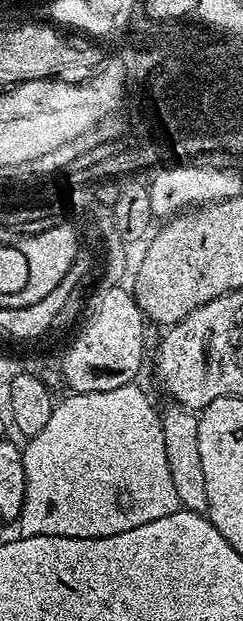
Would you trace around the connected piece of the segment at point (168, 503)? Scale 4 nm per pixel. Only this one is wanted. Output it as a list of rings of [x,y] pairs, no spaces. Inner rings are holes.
[[[140,384],[115,387],[115,391],[95,391],[94,393],[70,392],[54,404],[51,420],[39,435],[28,438],[21,458],[25,472],[25,498],[19,518],[20,536],[23,537],[106,537],[119,535],[123,531],[131,531],[143,523],[151,523],[151,519],[163,519],[163,515],[171,515],[179,508],[175,486],[171,484],[171,470],[167,468],[167,450],[163,448],[163,431],[158,410],[153,410],[149,397],[140,389]]]

